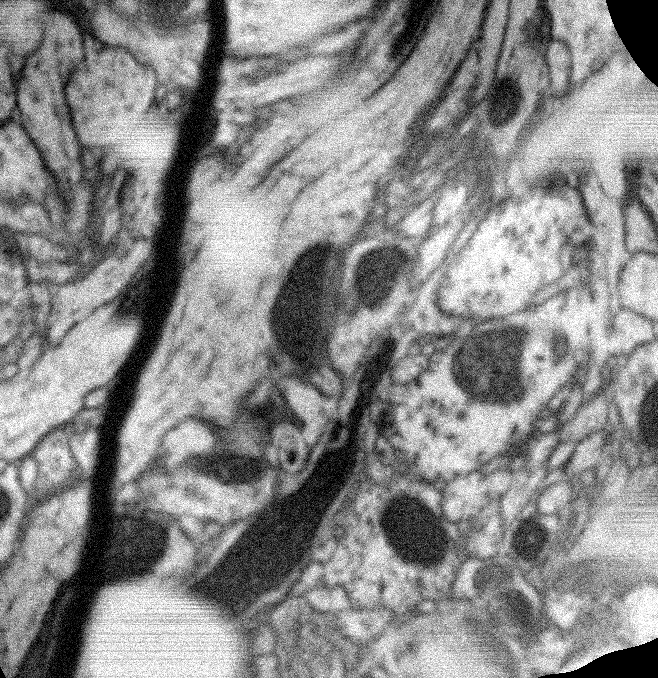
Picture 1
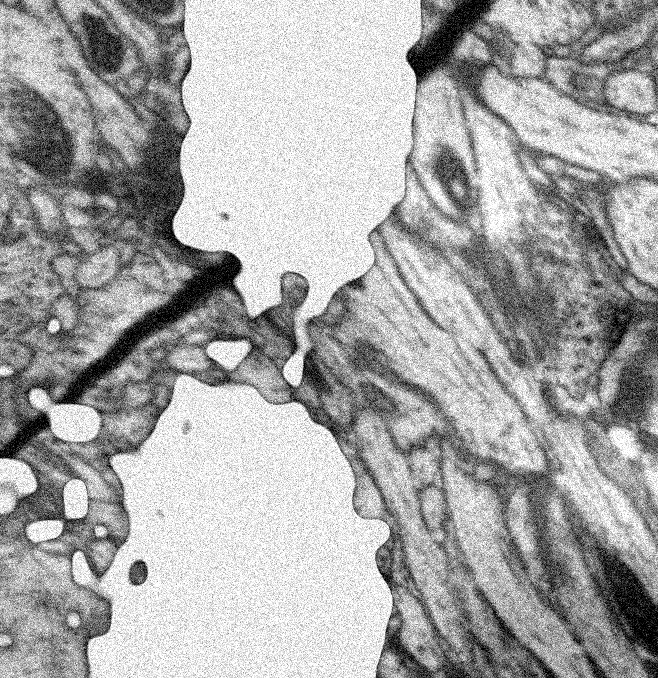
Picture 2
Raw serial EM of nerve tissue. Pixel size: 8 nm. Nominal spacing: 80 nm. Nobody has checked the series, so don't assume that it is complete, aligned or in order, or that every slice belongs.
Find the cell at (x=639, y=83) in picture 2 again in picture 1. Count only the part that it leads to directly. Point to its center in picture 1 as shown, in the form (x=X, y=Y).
(x=15, y=164)

